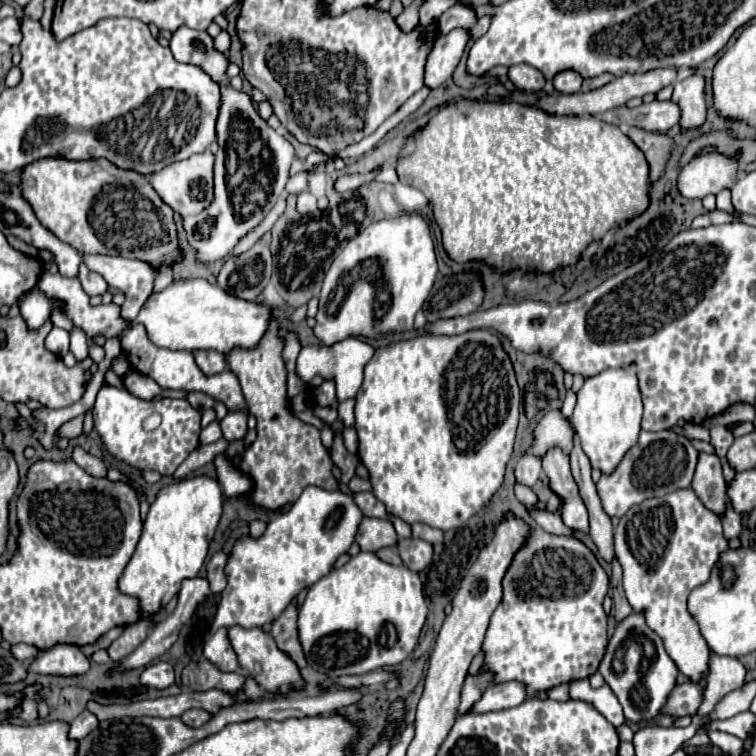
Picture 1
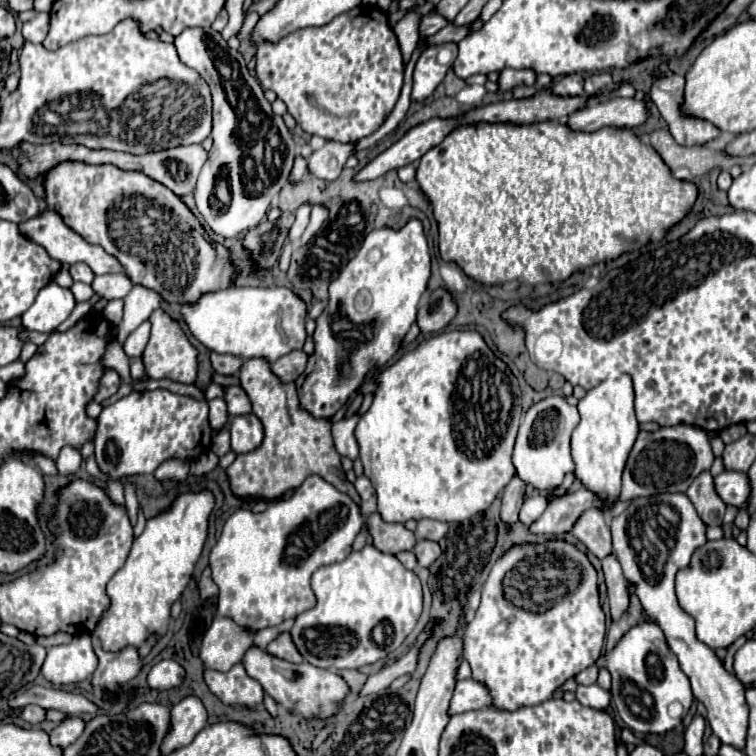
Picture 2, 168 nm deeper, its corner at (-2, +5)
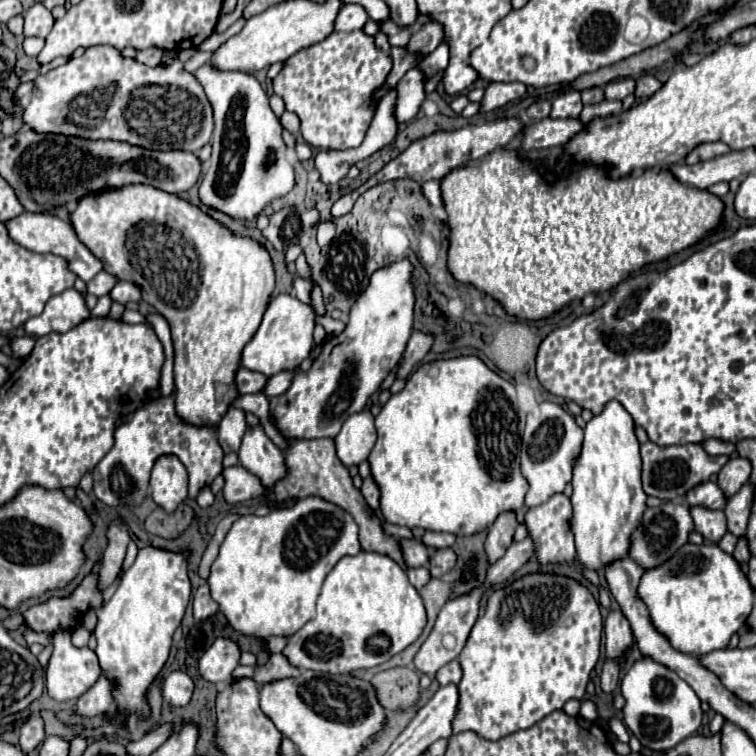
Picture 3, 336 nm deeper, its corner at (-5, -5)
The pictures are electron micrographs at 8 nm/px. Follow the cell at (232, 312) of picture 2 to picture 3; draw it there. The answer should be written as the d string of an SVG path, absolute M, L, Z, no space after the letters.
M277 295L269 301L269 307L263 315L261 327L253 335L253 339L245 345L241 355L241 365L259 371L263 375L277 375L281 371L293 371L301 365L303 359L309 357L313 347L313 327L315 327L315 311L311 305L301 303L293 295Z

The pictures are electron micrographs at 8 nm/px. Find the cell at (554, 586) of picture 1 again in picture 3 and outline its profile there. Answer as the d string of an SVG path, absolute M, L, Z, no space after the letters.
M533 573L533 575L525 575L521 579L517 579L513 585L497 589L491 597L489 603L485 607L485 615L477 619L477 623L471 629L471 635L459 655L459 663L463 669L463 677L457 685L459 689L459 705L457 705L457 715L453 719L453 733L461 733L461 731L473 731L477 735L481 735L483 739L489 741L497 741L503 739L515 731L527 729L533 723L541 721L543 717L547 717L549 713L561 709L565 705L565 701L569 699L581 699L585 695L585 687L589 683L589 675L599 659L599 643L601 643L601 629L603 629L603 621L601 621L601 613L599 613L599 605L593 599L591 591L583 585L579 585L573 579L567 579L563 575L547 575L547 573Z

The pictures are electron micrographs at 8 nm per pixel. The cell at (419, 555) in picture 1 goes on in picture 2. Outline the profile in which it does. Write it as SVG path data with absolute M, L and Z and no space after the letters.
M418 541L412 551L414 551L420 567L430 567L440 555L440 547L434 541Z

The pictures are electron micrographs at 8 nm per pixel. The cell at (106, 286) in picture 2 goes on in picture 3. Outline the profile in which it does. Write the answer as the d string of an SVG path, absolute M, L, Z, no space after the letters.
M119 281L113 291L109 293L113 301L119 301L119 303L129 303L129 301L139 301L141 299L141 289L135 285L135 283L129 283L129 281Z

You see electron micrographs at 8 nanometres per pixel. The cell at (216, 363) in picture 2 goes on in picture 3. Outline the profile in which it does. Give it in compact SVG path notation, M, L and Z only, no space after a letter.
M241 367L237 371L237 389L239 393L259 393L261 387L265 387L265 379L267 375L261 375L257 371L249 371L245 367Z

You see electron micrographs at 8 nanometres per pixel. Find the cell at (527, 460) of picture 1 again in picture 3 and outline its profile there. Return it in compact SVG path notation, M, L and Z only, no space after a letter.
M501 513L497 517L497 521L489 527L489 535L485 539L485 553L487 553L487 563L493 565L497 563L507 547L513 541L513 533L515 533L515 513Z

